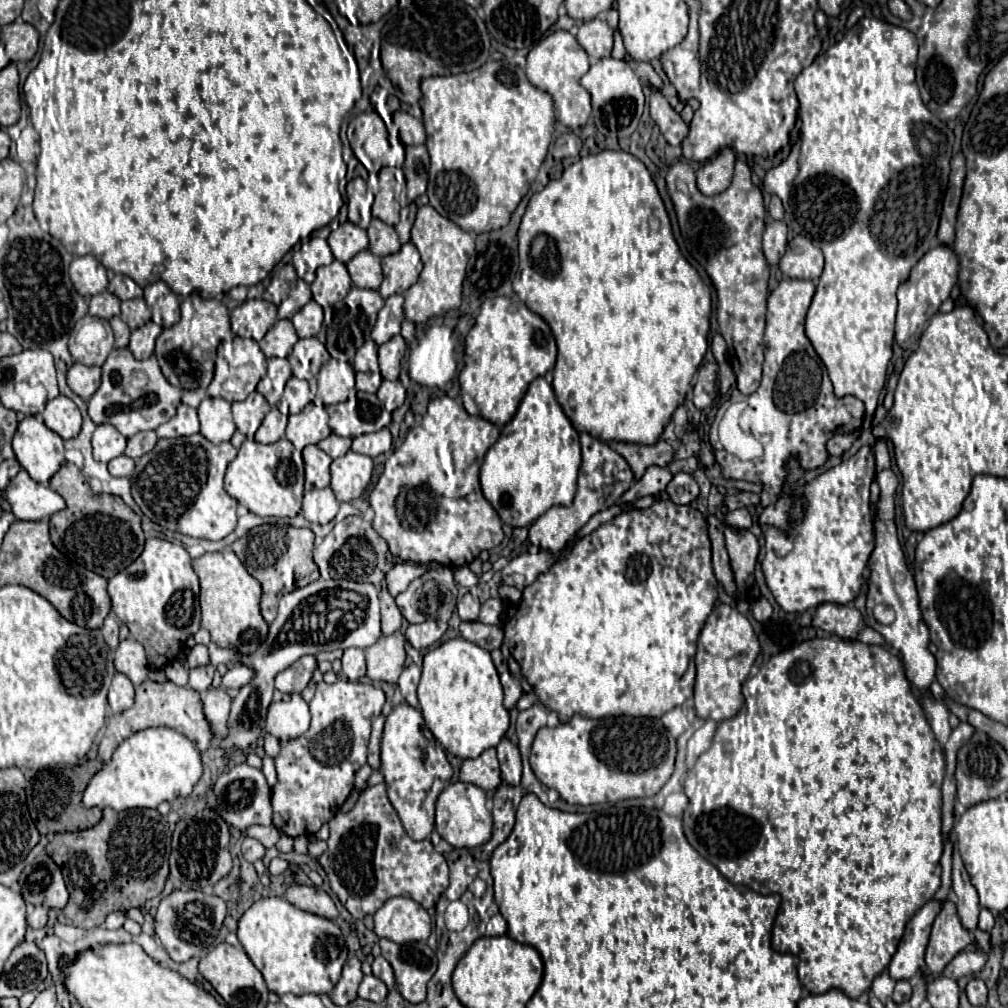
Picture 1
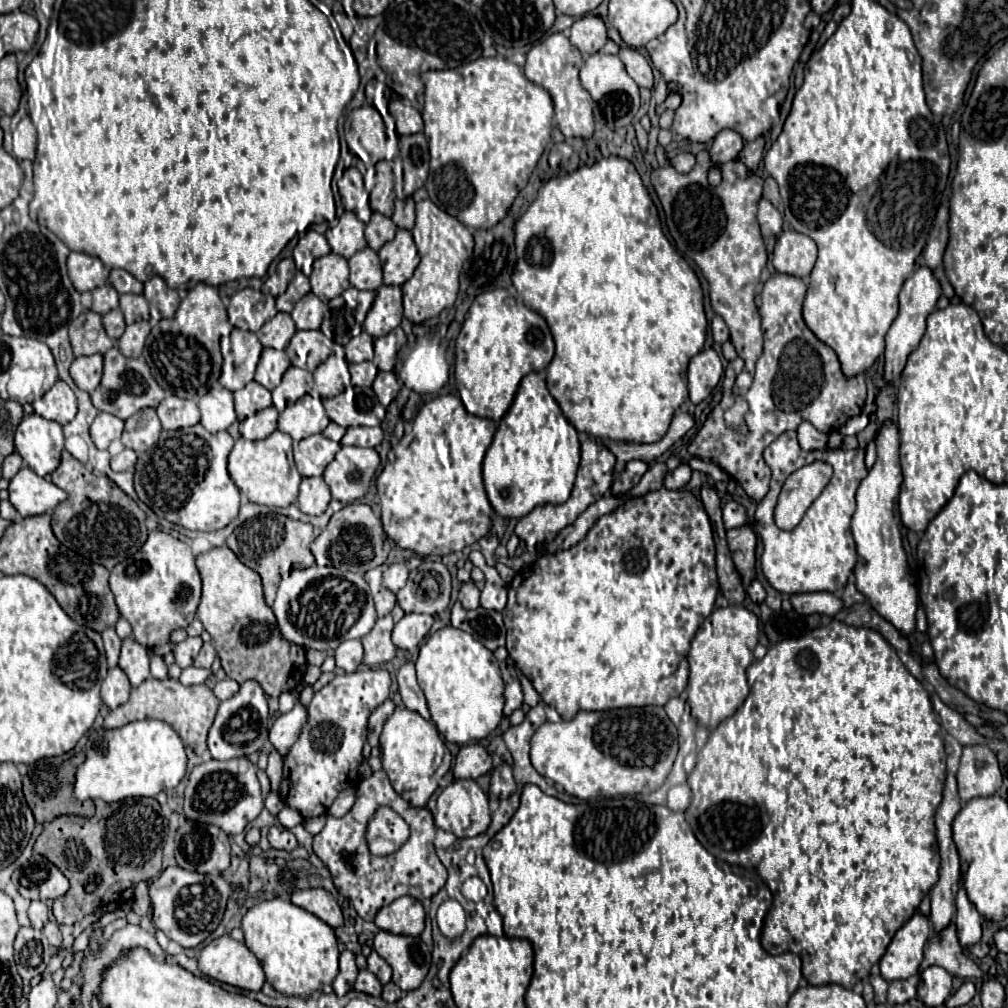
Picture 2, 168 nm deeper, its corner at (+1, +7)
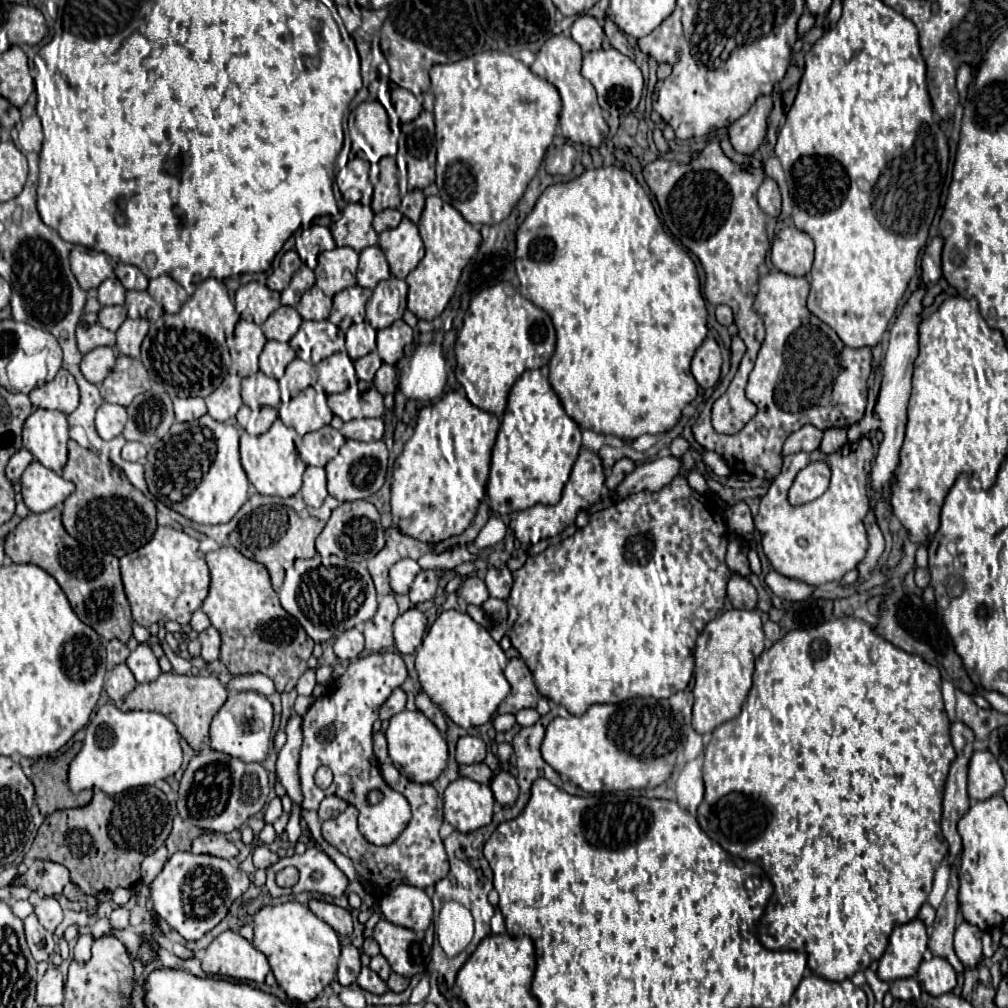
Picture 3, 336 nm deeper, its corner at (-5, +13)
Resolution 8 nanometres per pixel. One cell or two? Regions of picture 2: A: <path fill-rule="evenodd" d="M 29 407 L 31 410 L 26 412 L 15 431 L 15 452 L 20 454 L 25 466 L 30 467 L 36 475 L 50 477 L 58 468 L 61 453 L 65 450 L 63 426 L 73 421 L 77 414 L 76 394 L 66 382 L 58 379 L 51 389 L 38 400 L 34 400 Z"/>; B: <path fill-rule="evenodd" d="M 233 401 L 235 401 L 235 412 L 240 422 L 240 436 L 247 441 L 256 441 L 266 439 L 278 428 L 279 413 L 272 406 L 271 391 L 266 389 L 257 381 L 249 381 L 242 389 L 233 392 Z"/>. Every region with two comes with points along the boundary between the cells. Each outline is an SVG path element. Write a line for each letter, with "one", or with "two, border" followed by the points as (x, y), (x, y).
A: two, border (30, 410), (47, 418), (63, 425)
B: two, border (271, 406), (266, 406), (239, 420)

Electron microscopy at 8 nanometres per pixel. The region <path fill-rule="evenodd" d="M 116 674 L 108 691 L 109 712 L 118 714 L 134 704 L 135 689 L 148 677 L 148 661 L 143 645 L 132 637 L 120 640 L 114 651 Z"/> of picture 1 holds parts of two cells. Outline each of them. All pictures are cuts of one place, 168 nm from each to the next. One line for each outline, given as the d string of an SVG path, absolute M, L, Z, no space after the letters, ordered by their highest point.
M132 637L120 640L114 651L116 671L123 673L134 686L141 685L148 677L148 661L143 645Z
M116 671L116 674L112 676L111 686L108 691L109 712L118 714L131 708L134 704L135 689L136 686L132 684L127 676Z

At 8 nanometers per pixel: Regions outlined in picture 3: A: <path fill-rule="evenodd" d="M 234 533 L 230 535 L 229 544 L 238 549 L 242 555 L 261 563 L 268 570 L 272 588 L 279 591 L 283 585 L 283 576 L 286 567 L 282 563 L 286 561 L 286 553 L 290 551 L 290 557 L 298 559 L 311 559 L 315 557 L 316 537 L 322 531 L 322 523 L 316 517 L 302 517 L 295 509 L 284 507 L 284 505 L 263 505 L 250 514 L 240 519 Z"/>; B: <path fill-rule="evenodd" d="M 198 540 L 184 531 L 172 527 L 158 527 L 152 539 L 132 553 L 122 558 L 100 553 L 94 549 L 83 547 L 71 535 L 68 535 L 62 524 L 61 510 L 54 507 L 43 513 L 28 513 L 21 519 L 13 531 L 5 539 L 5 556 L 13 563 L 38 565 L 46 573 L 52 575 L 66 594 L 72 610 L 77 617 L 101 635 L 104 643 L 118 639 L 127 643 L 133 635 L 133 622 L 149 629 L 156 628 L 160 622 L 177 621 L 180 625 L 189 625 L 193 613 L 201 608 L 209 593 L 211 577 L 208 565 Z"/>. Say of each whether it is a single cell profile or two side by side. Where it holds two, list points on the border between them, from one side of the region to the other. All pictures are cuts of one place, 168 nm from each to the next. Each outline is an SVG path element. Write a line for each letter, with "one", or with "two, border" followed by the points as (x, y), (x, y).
A: one
B: two, border (119, 558), (118, 570), (120, 580), (133, 621)

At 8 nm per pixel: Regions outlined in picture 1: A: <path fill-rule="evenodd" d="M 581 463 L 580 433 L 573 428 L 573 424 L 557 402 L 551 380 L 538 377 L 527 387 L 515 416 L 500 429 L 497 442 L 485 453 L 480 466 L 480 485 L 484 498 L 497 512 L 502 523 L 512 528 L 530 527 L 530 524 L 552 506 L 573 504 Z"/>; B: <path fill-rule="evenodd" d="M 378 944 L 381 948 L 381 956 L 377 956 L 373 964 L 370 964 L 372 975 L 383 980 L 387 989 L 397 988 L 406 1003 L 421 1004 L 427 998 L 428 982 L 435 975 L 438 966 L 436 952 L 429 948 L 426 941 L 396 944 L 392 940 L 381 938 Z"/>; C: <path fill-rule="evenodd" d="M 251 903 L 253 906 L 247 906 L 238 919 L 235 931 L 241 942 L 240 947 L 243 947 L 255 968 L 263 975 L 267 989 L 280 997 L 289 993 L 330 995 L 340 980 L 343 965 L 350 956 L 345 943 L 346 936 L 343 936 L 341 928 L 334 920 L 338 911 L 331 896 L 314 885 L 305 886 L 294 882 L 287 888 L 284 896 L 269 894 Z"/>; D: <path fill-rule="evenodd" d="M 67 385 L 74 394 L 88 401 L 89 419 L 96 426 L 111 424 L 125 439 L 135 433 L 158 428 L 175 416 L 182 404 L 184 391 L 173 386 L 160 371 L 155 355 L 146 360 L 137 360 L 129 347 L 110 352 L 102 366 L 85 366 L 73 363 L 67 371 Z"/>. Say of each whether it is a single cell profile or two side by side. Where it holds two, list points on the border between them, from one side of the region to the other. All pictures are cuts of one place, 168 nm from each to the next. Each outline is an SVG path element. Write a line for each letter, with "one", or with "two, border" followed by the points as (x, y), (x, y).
A: one
B: two, border (381, 954), (392, 967), (396, 987)
C: two, border (283, 897), (302, 909), (333, 919)
D: two, border (101, 367), (100, 383), (88, 400)

